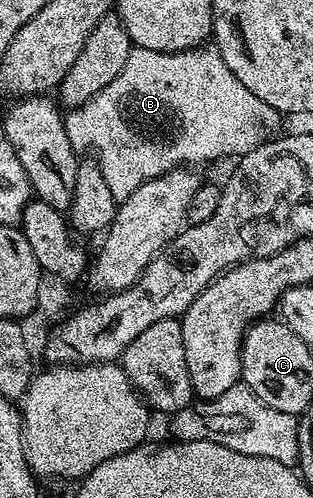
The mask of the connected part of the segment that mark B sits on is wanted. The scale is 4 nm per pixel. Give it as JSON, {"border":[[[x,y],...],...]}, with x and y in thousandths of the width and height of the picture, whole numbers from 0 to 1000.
{"border":[[[642,90],[594,102],[425,94],[406,114],[406,131],[393,131],[393,147],[380,147],[342,179],[304,187],[291,203],[230,217],[204,241],[233,301],[304,313],[364,400],[377,404],[419,396],[444,371],[537,343],[629,331],[617,327],[668,327],[716,311],[783,311],[831,287],[875,277],[901,261],[904,245],[888,223],[827,203],[827,195],[815,195],[815,187],[802,187],[802,179],[789,179],[789,171],[776,171],[738,139],[725,139],[725,122],[712,122],[681,90]]]}

